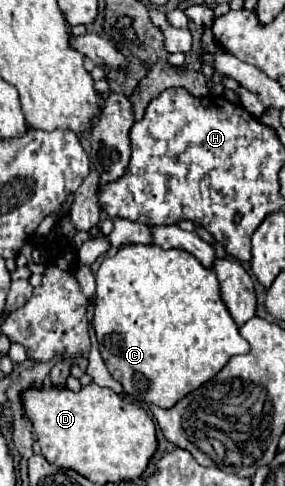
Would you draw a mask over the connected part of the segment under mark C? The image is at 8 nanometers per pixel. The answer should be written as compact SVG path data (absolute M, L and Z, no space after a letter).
M130 244L120 248L114 256L106 256L104 262L100 264L100 270L96 274L96 314L92 320L94 332L96 332L96 340L100 344L100 354L104 364L108 364L108 372L112 374L114 380L118 380L124 388L124 392L134 398L134 400L142 400L142 402L152 402L160 408L172 408L178 400L182 400L186 394L190 394L192 390L200 388L204 382L208 382L210 378L214 378L224 366L226 362L236 356L236 354L246 354L250 350L248 342L240 336L236 322L232 320L232 316L228 314L222 298L220 298L220 290L218 290L218 278L216 274L212 274L210 268L202 266L192 254L188 254L186 250L164 250L156 244Z

